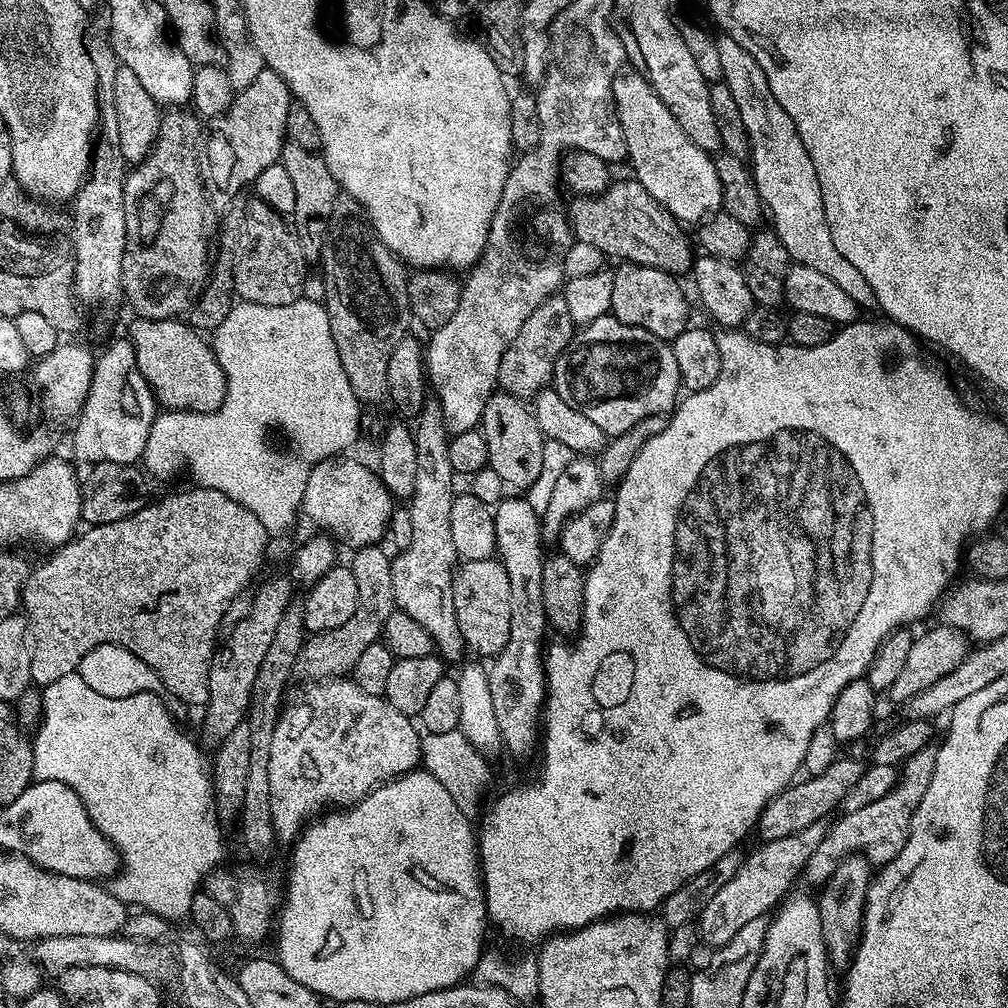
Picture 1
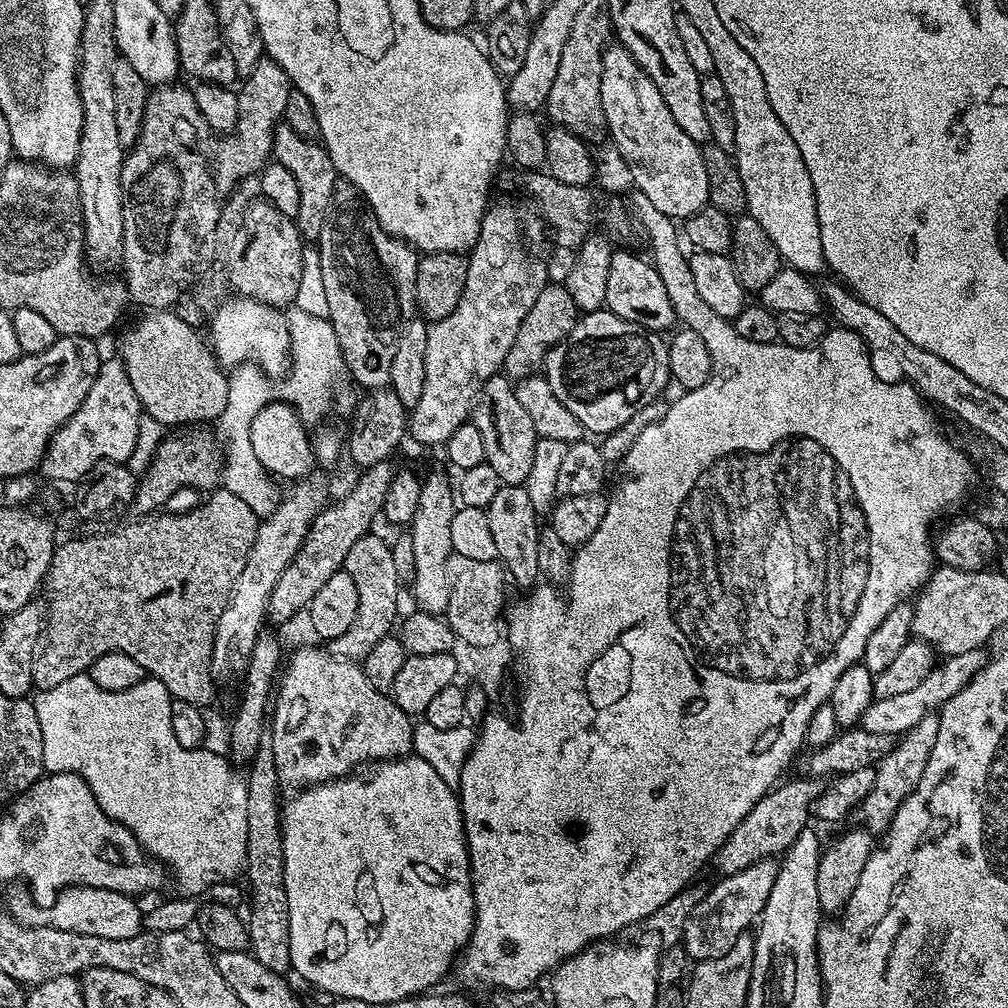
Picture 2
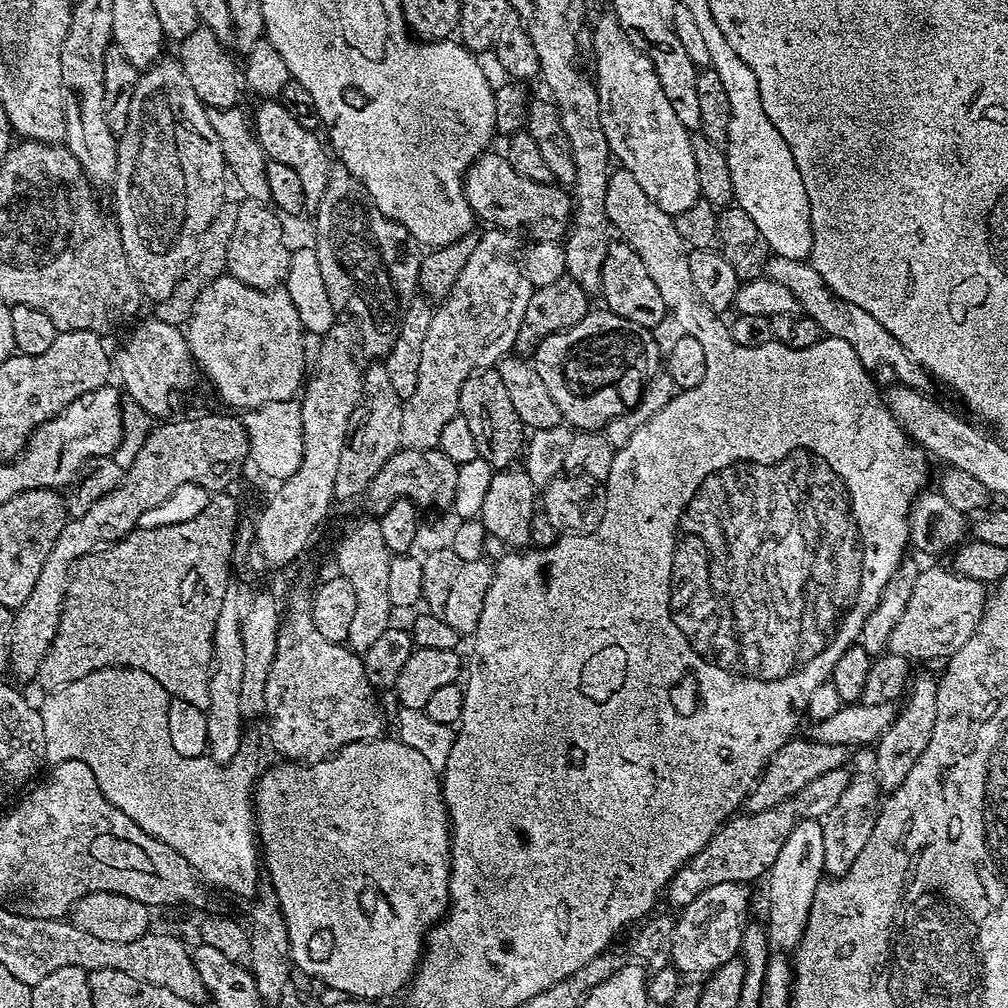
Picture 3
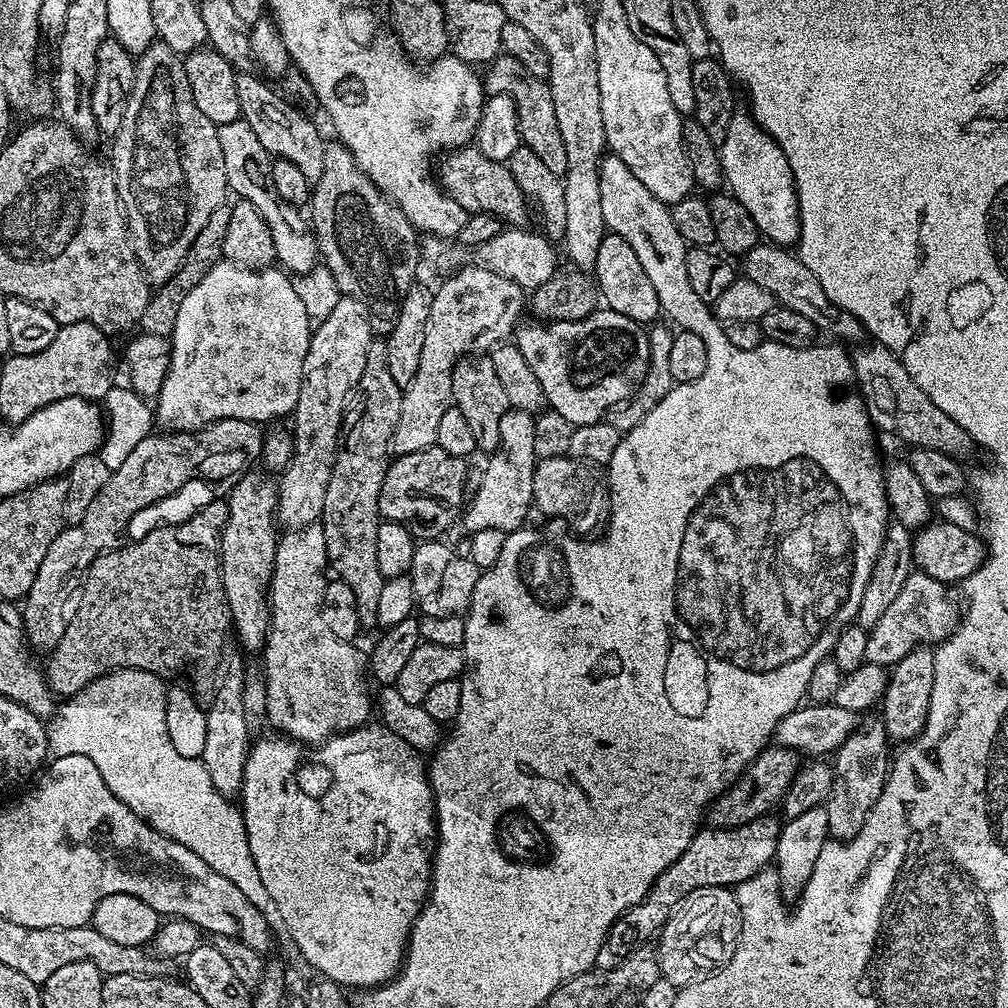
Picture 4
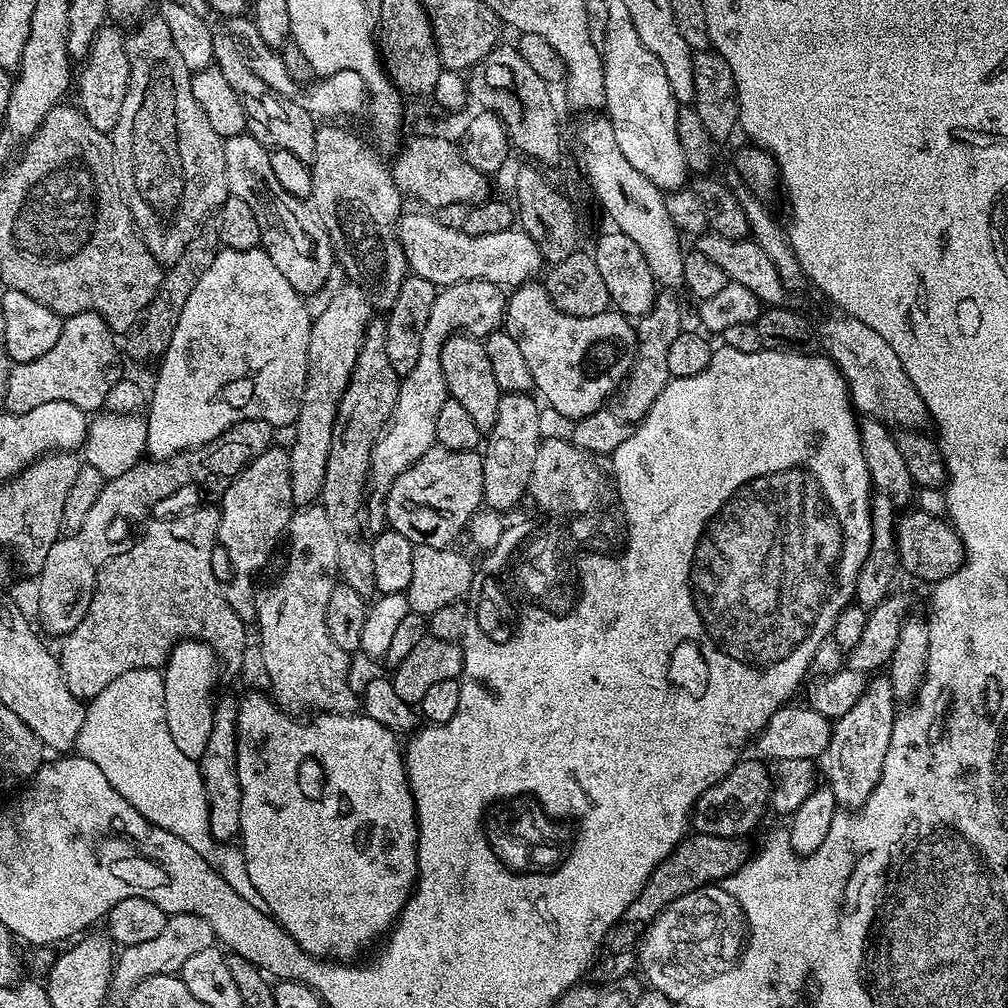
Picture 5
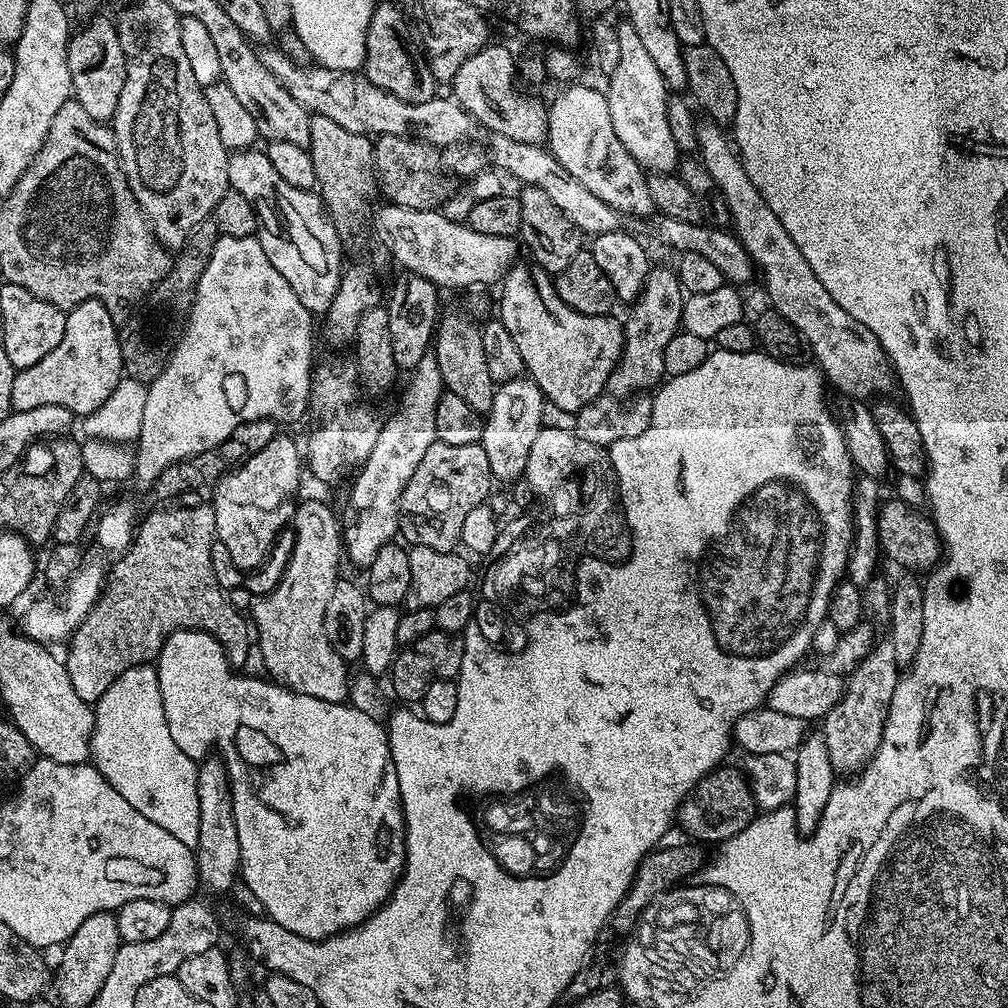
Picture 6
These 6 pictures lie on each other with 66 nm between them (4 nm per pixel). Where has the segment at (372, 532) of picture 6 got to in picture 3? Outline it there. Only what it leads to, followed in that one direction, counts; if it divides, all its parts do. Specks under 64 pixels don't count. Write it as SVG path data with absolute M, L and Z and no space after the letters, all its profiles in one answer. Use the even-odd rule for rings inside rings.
M497 226L480 232L480 241L474 254L466 261L462 274L458 276L453 289L442 303L433 311L430 330L426 330L426 342L422 342L422 363L418 365L418 386L414 386L414 394L404 401L402 410L401 445L406 448L439 448L442 430L450 418L458 415L460 395L466 378L473 372L499 364L501 358L509 355L517 347L518 330L522 326L522 318L526 314L526 306L530 306L530 298L534 291L528 273L522 267L516 252L516 240L511 231Z

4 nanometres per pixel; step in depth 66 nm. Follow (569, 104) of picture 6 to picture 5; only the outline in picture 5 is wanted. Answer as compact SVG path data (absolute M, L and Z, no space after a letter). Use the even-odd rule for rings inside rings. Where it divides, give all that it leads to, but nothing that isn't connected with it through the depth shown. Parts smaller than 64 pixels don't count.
M596 118L581 119L584 121L576 132L576 160L601 210L616 223L613 225L619 231L638 242L638 250L642 250L642 258L646 258L646 266L650 266L657 285L668 290L679 289L684 283L682 266L685 249L680 248L681 237L670 222L670 214L666 214L665 193L626 160L615 142L614 130L608 119L592 119Z

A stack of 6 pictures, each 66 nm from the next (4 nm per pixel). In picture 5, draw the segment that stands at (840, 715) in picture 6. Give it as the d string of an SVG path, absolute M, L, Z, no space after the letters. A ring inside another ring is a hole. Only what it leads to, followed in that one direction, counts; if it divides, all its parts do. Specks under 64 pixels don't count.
M876 674L867 681L867 688L858 702L833 721L830 742L818 758L821 773L830 786L836 803L846 810L855 810L864 804L873 792L885 766L890 746L890 734L898 715L898 701L892 693L887 675Z

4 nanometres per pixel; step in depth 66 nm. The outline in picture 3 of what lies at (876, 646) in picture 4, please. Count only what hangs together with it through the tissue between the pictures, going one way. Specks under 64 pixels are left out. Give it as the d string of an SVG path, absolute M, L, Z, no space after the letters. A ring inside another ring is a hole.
M948 566L921 567L916 573L914 590L910 590L906 611L898 626L894 626L894 634L890 634L888 652L905 656L911 662L952 656L962 650L978 630L989 599L990 592L983 580L966 578Z

